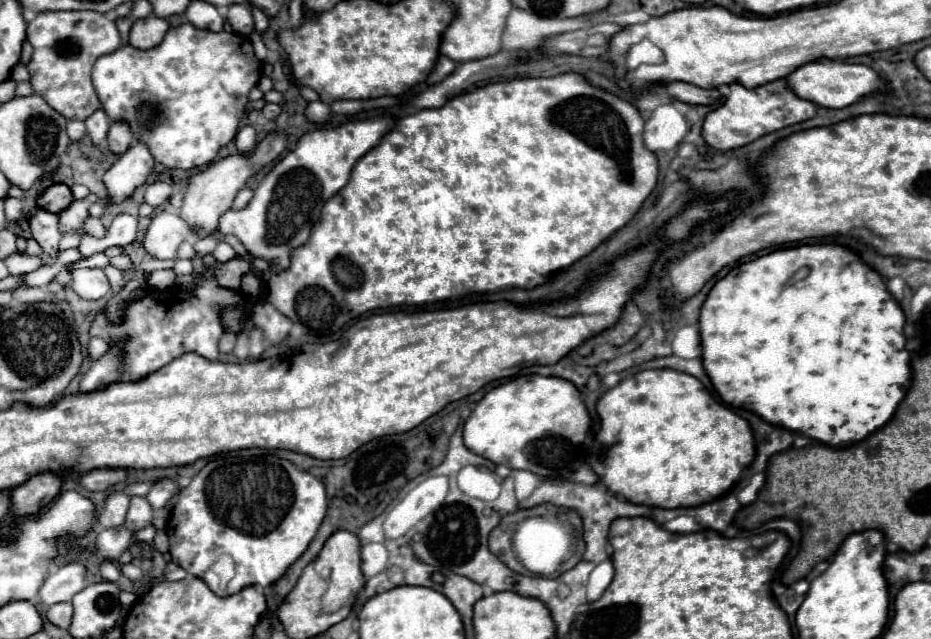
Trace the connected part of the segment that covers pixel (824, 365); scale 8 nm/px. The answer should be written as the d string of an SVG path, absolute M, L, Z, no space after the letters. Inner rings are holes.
M813 244L813 246L797 246L797 248L783 248L769 252L765 256L759 256L755 260L749 260L745 264L735 266L725 278L717 280L711 292L707 294L707 300L701 306L701 316L699 316L699 334L701 334L701 362L703 368L721 396L723 402L735 406L735 408L745 408L761 416L767 424L771 426L781 426L789 432L803 434L807 438L813 438L817 442L823 442L827 446L849 446L855 442L861 442L865 436L881 428L897 410L899 402L903 400L907 388L911 386L911 368L909 368L909 352L905 350L905 336L903 336L903 326L905 326L905 316L895 298L887 292L885 280L871 270L863 260L835 244ZM801 268L807 268L807 276L795 284L787 284L787 280Z

